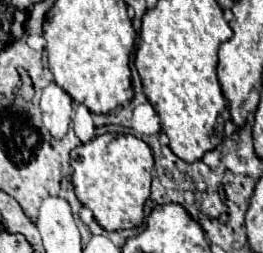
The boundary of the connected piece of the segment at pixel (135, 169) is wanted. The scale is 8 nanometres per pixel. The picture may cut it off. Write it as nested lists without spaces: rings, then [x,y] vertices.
[[[104,133],[90,143],[76,147],[72,153],[72,185],[76,197],[86,205],[98,225],[106,231],[120,231],[138,227],[144,219],[144,203],[150,197],[152,181],[152,151],[134,135]]]

